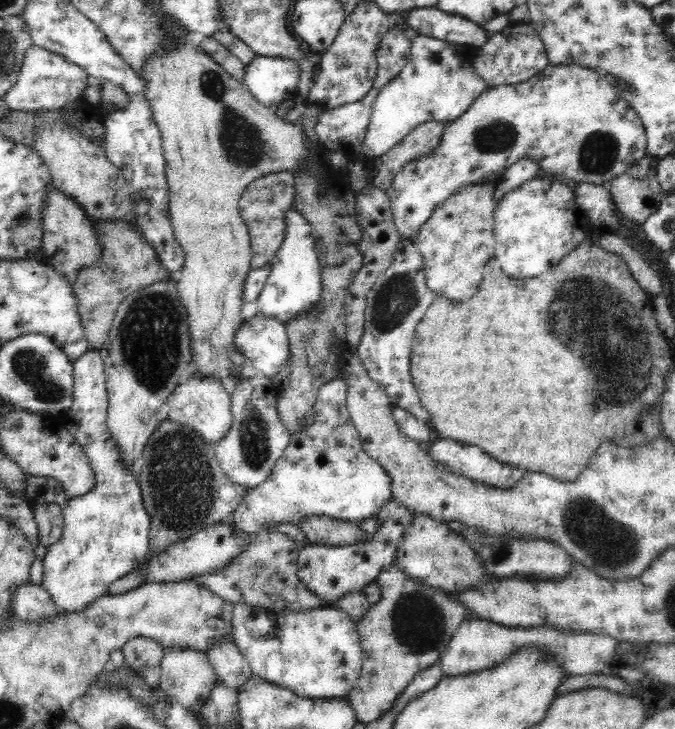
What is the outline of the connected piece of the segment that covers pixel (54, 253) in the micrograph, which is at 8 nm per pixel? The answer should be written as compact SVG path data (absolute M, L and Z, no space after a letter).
M56 188L44 198L42 208L42 248L46 263L56 271L73 278L84 267L95 267L102 254L102 247L93 230L93 222L86 212L68 195Z

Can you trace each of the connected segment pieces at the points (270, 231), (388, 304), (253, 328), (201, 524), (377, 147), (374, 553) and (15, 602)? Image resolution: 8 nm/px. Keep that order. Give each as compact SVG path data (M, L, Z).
M290 172L269 173L254 180L242 194L239 212L247 226L251 241L251 270L265 267L271 262L284 242L286 236L284 212L293 206L293 198L296 196L294 184L295 178Z
M403 238L396 248L392 264L383 275L380 275L376 279L373 287L368 291L364 332L357 346L357 354L362 360L368 375L371 376L371 379L384 387L393 406L408 411L412 416L415 416L422 422L427 422L428 411L421 404L410 372L411 348L416 324L420 320L423 320L425 316L424 312L427 312L428 306L436 298L434 293L426 286L423 270L424 263L418 248L410 239Z
M259 313L253 319L242 323L241 327L238 328L235 334L235 346L237 346L237 350L244 357L242 376L247 379L253 376L264 376L266 379L270 379L270 384L272 384L271 378L287 363L291 356L285 324L276 318Z
M169 418L162 421L148 438L137 477L144 508L150 517L148 552L144 563L110 584L110 595L121 595L144 584L141 578L147 571L150 557L163 551L169 544L220 522L235 510L245 496L245 489L230 482L219 467L211 446L198 433Z
M416 35L411 39L411 53L400 74L384 88L372 106L366 136L362 138L356 158L367 164L395 147L419 124L428 121L452 122L488 89L476 74L473 60L478 49L472 45L454 44L432 36Z
M390 498L374 517L380 526L376 528L376 536L370 542L348 545L346 548L312 544L300 547L297 575L310 592L316 593L323 600L325 606L330 606L347 592L362 590L366 585L374 583L378 576L392 566L399 540L411 523L413 513Z
M24 583L11 590L11 612L16 619L36 622L58 613L56 605L42 585Z

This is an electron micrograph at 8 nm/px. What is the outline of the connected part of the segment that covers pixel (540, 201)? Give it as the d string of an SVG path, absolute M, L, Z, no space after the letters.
M542 175L502 196L495 206L493 225L494 256L510 278L542 275L589 236L588 217L576 205L573 191L556 178Z

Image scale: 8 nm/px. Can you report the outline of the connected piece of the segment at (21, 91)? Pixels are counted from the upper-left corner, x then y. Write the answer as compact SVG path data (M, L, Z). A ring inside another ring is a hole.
M34 44L24 53L16 84L4 96L8 108L14 111L60 110L69 107L80 98L88 86L90 76L77 64L66 60L62 55L50 52Z

